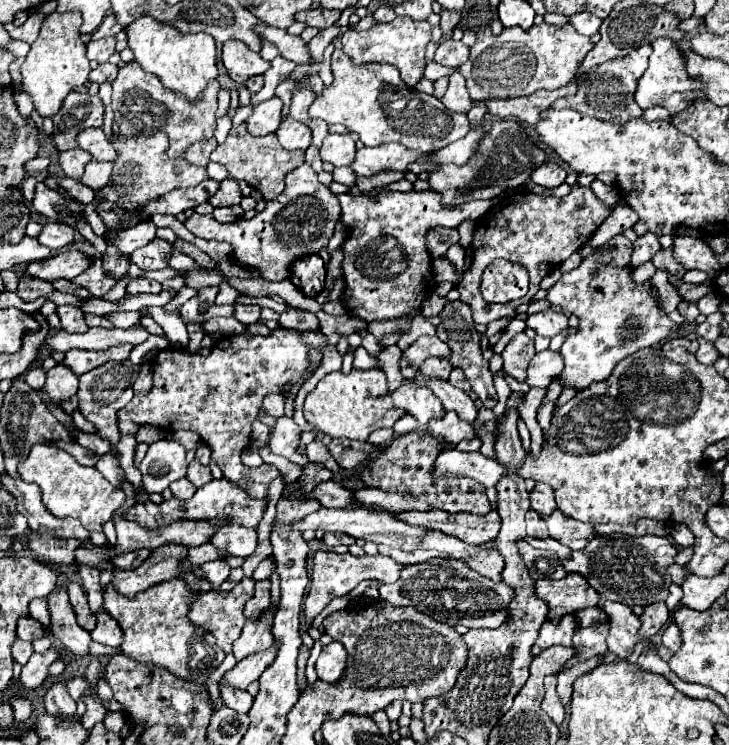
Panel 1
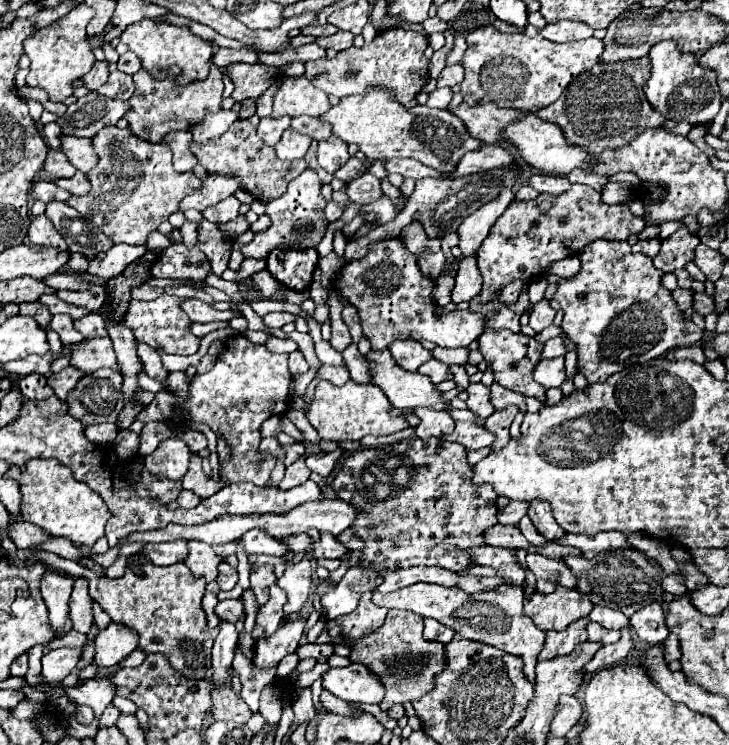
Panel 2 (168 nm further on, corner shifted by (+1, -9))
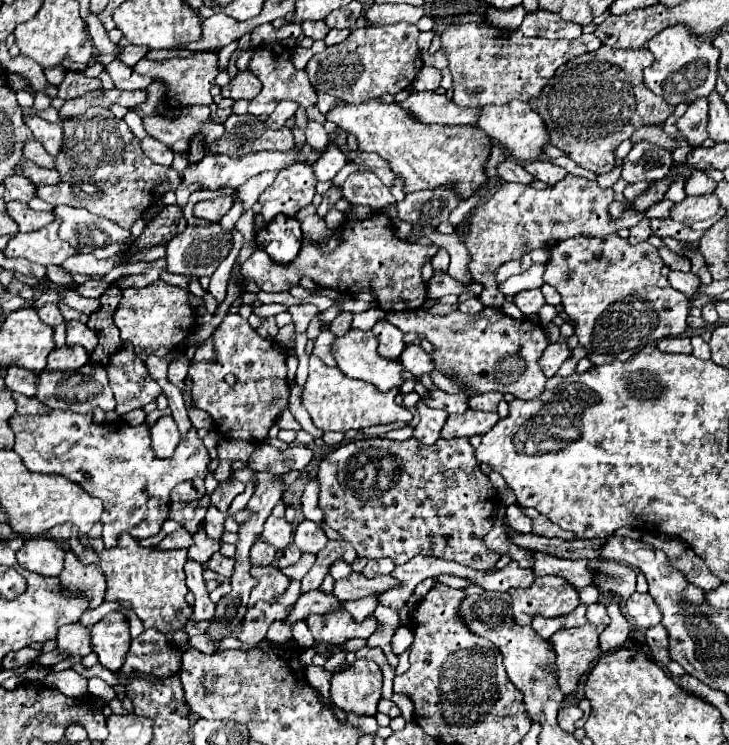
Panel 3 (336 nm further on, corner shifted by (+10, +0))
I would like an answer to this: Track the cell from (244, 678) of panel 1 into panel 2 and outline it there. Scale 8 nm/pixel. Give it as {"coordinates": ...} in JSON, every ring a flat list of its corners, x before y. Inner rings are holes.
{"coordinates":[[299,616,295,622,287,622,277,628,275,634,269,638,261,638,255,644,255,658,253,664,263,668,277,668,277,664,291,652,297,650,299,640,303,638,303,630,307,624,307,616]]}

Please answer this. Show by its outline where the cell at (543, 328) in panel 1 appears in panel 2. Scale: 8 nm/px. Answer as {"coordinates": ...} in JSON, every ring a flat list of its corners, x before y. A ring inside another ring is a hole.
{"coordinates":[[541,300,541,302,537,302,537,304,531,306,529,326,531,326,535,332,541,332,541,330,545,330,547,326,553,324,553,318,555,318,555,310,549,306,547,300]]}

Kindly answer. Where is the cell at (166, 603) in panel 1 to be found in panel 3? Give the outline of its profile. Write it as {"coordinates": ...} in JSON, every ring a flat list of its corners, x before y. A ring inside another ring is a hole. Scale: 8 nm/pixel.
{"coordinates":[[126,533,118,535,118,543,110,549,104,549,100,555,96,555,92,549,84,549,78,539,70,539,70,549,78,555,82,565,98,563,102,569,108,589,104,601,128,601,130,607,136,611,136,615,142,619,144,629,154,627,168,635,170,645,176,649,188,647,188,633,184,631,184,625,192,617,194,609,188,605,186,595,186,573,184,565,188,561,186,549,174,549,174,551,158,551,150,547,138,545,138,541]]}

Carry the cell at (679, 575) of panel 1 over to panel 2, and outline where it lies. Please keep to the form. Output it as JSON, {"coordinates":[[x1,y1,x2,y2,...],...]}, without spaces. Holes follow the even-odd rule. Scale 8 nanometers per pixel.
{"coordinates":[[665,593,663,600,657,600,655,604,649,604,647,608,641,608,635,612,635,616,629,618,631,628,637,632,637,636,649,644,661,644,669,636,669,628,665,626,665,612,661,608,661,602,671,602,674,595]]}

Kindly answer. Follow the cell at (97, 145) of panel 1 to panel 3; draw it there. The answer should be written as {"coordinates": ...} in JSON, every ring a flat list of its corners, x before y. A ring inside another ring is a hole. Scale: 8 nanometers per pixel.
{"coordinates":[[28,115,24,117,28,127,32,129,34,133,34,139,38,139,44,149,50,153,50,155,58,155,60,153,60,147,62,147,62,139,64,139,64,131,62,131,62,123,48,123,44,119,40,119,38,115]]}

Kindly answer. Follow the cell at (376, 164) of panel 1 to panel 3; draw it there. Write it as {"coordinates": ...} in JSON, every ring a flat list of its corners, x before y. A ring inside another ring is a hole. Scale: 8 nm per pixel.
{"coordinates":[[330,145,322,157,312,165,314,175,318,181,330,181,340,169,342,169,342,151,334,145]]}

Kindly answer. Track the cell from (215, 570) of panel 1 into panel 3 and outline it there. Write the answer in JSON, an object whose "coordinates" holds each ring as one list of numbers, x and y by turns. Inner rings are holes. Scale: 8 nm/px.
{"coordinates":[[214,553,212,559,208,561,208,569,216,571,216,573,222,575,222,577,230,577,232,571,234,571,234,559,224,557,222,553]]}

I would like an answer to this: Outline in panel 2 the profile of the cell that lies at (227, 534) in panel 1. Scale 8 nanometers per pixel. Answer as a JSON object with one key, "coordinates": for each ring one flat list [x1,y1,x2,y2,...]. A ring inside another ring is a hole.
{"coordinates":[[249,530,241,538,241,544,247,554,269,554,269,556,285,556,287,554,287,546,281,544,273,536,267,536,263,530]]}

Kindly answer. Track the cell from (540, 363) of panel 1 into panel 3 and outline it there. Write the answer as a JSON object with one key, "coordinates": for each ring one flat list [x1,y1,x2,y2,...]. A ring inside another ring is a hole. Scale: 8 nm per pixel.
{"coordinates":[[550,343,544,349,542,357,538,359,538,365,546,377,552,377,568,357,570,357,570,351,566,343]]}

